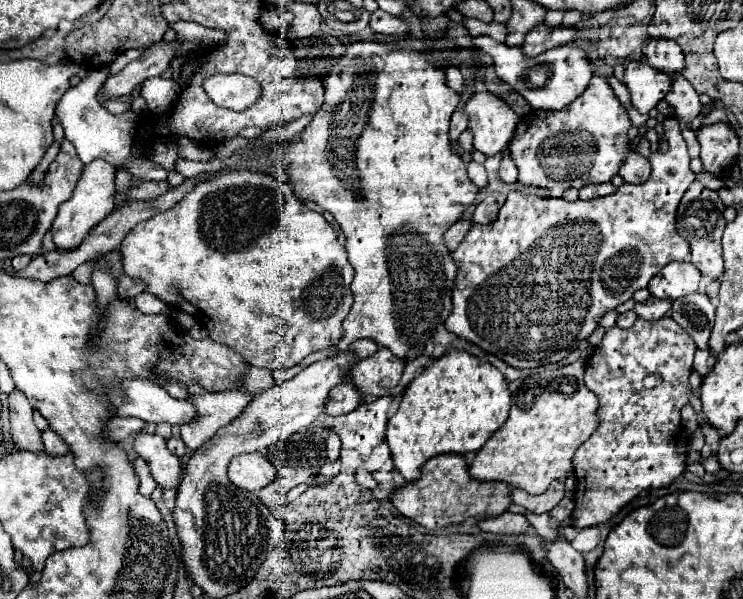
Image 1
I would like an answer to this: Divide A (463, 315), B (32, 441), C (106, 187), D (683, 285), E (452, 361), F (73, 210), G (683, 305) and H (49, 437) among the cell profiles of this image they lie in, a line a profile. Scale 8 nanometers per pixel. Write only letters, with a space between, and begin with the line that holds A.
A
B
C F
D
E
G
H

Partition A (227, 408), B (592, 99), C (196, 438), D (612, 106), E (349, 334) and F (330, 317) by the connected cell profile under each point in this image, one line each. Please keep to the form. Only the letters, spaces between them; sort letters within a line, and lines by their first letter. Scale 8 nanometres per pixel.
A C
B D
E
F

